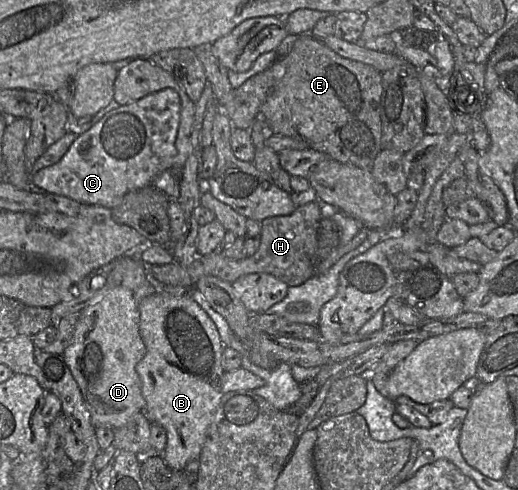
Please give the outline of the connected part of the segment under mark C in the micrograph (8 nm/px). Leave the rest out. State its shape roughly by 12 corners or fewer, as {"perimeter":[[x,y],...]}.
{"perimeter":[[171,88],[106,113],[31,185],[119,205],[175,166]]}

